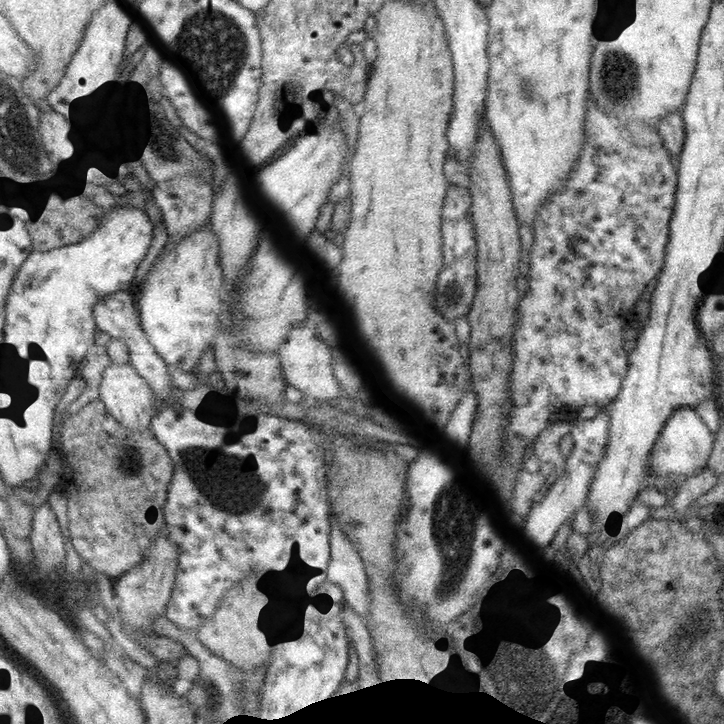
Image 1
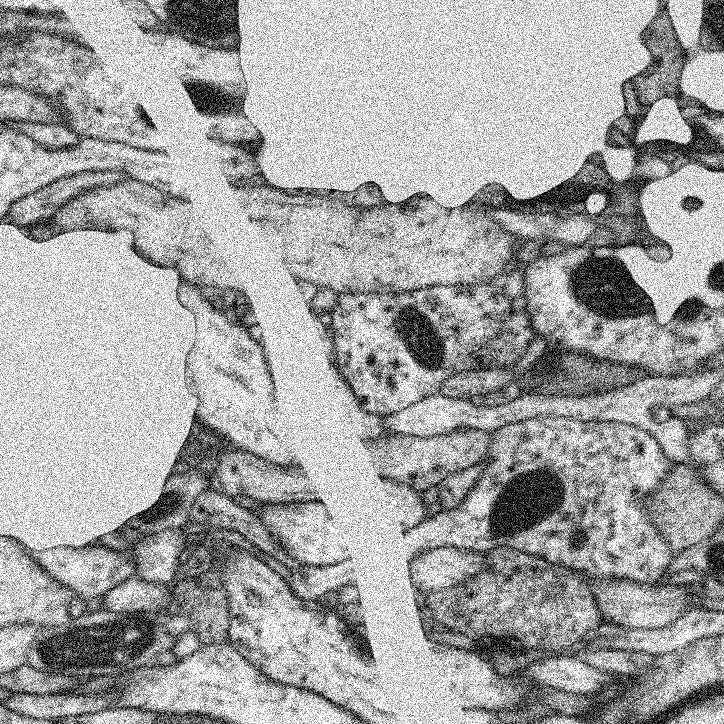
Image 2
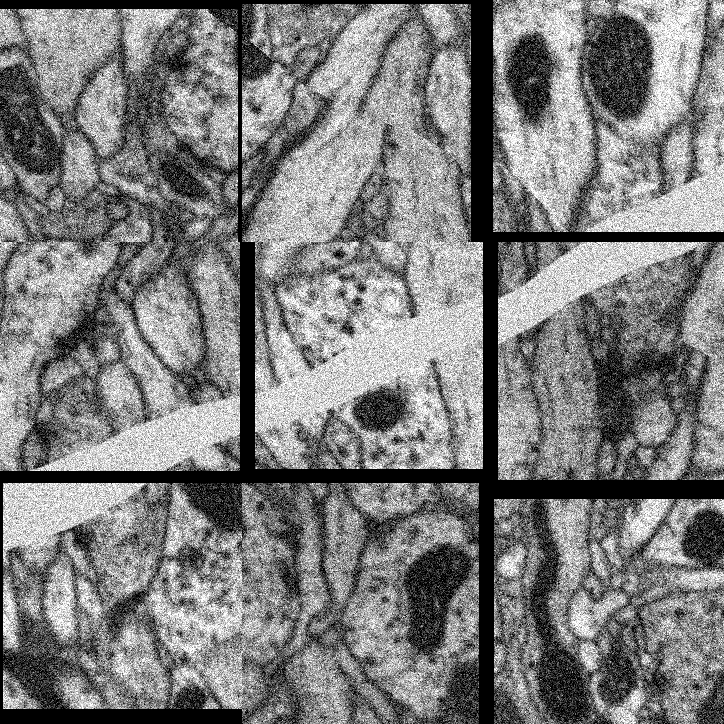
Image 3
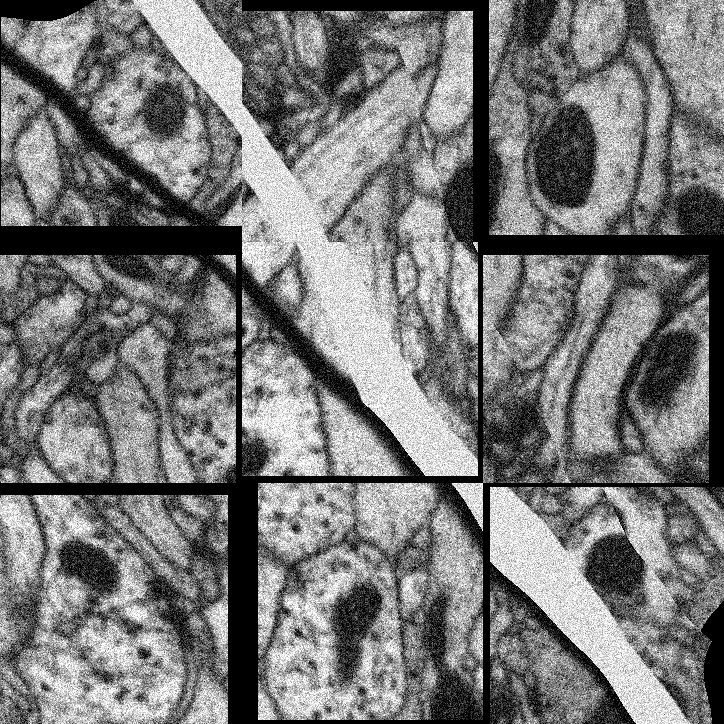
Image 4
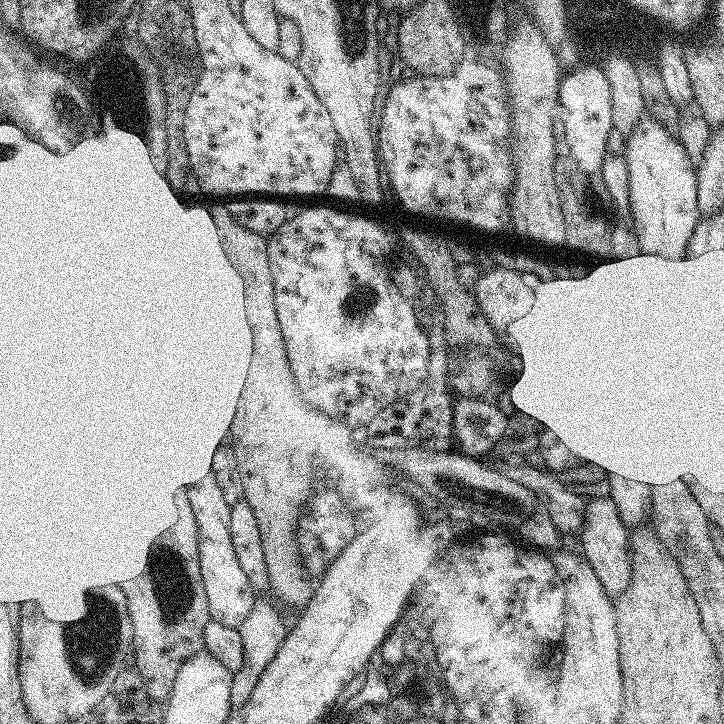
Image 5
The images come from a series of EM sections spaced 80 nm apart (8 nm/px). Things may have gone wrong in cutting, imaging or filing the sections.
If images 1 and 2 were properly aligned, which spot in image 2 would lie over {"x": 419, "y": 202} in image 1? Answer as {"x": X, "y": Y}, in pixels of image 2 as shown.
{"x": 273, "y": 212}

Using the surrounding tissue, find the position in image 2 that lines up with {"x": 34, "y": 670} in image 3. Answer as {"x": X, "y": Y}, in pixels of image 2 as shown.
{"x": 652, "y": 713}

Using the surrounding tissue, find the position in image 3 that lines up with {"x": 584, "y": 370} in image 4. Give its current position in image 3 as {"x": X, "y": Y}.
{"x": 691, "y": 325}

